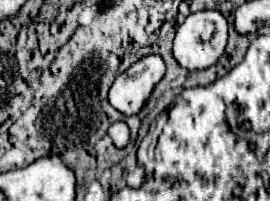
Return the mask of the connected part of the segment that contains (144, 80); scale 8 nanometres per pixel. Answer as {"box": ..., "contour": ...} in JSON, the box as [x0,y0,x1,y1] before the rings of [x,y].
{"box":[109,55,165,117],"contour":[[[147,55],[125,73],[121,73],[109,89],[109,103],[119,113],[131,117],[137,115],[147,99],[151,97],[155,85],[165,75],[165,63],[159,55]]]}

